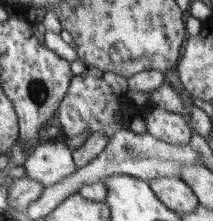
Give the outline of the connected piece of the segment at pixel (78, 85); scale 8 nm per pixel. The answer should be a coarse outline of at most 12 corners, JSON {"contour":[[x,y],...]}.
{"contour":[[75,75],[57,109],[61,133],[109,141],[135,115],[145,131],[187,145],[191,127],[163,107],[135,107],[101,77]]}

